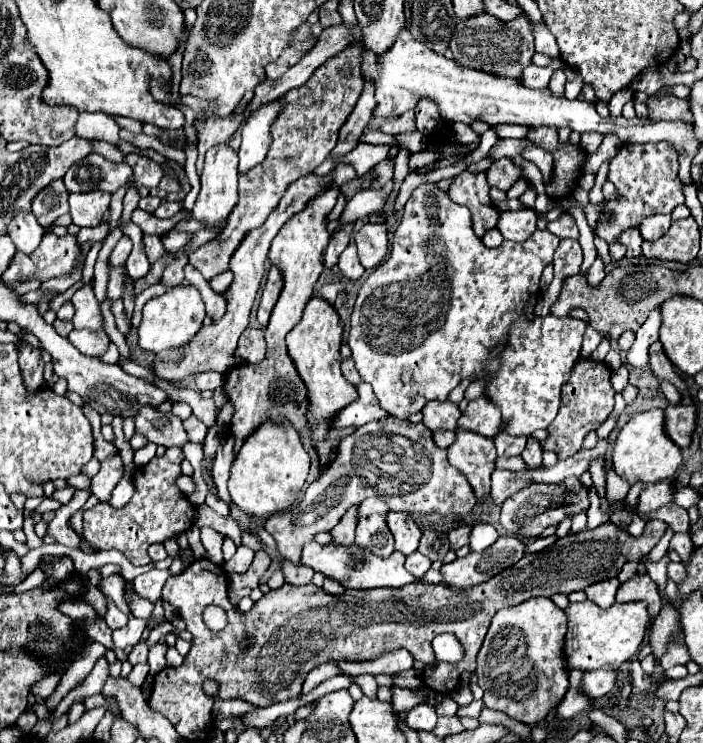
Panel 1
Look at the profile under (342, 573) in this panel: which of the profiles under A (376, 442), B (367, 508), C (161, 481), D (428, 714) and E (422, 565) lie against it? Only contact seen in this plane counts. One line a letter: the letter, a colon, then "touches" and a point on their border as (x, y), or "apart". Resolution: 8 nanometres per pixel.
A: touches (301, 549)
B: apart
C: apart
D: apart
E: touches (407, 569)

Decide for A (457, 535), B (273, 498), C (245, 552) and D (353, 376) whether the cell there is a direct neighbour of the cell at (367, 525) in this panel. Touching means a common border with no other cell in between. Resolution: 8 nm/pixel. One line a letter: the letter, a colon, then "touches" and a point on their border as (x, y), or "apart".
A: apart
B: apart
C: apart
D: apart

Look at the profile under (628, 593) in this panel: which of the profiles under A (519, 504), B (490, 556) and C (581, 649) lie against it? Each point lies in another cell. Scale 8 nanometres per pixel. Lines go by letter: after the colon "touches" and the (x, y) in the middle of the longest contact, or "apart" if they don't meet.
A: apart
B: apart
C: touches (638, 600)

